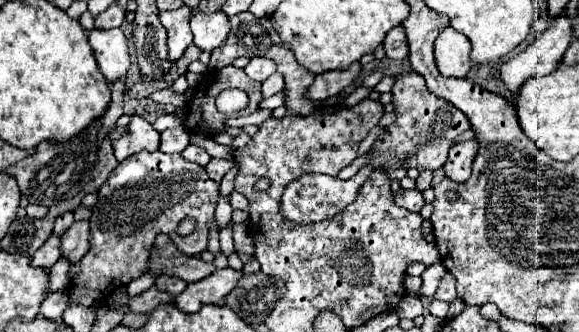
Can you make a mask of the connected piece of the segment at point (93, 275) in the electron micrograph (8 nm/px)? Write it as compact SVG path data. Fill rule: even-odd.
M142 151L134 157L124 159L118 167L110 173L108 181L98 191L98 201L92 207L90 217L90 251L80 261L80 273L70 281L68 287L68 305L84 305L96 307L120 285L128 285L136 277L146 273L146 265L150 265L150 249L154 249L154 239L160 233L166 233L176 245L180 253L198 255L206 251L208 245L208 221L214 219L214 209L218 205L218 183L212 181L204 167L198 163L186 161L182 155L166 155L162 151ZM184 217L196 219L196 231L188 237L180 237L176 233L178 223Z

